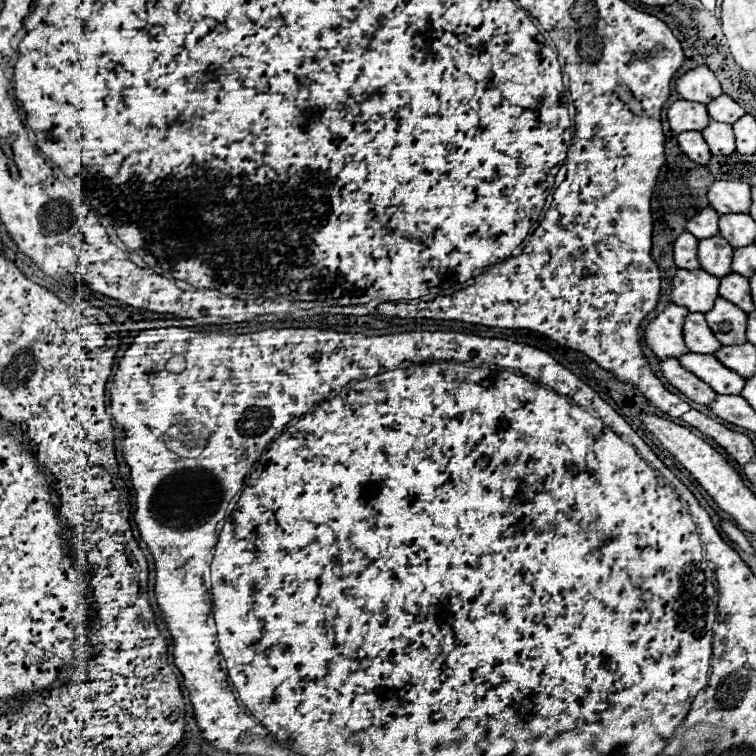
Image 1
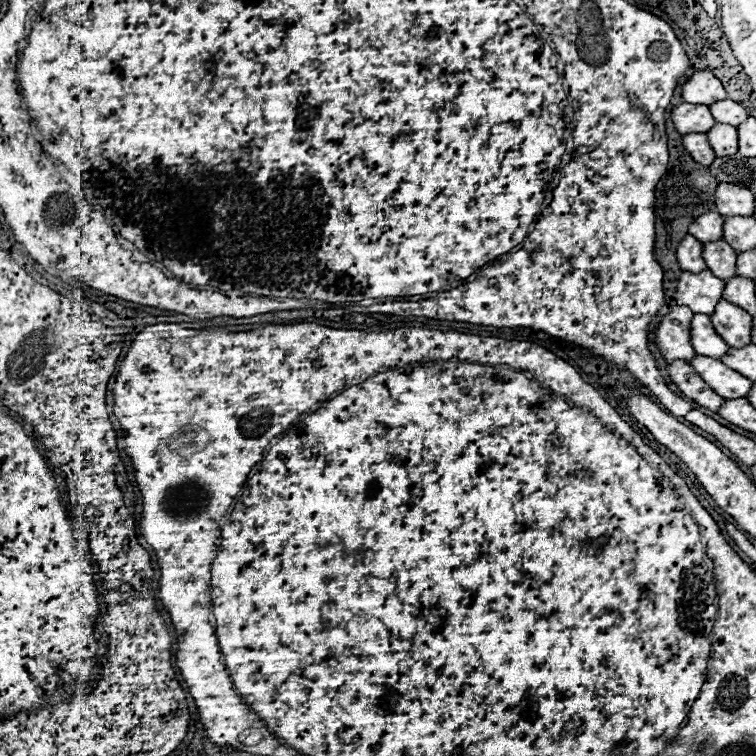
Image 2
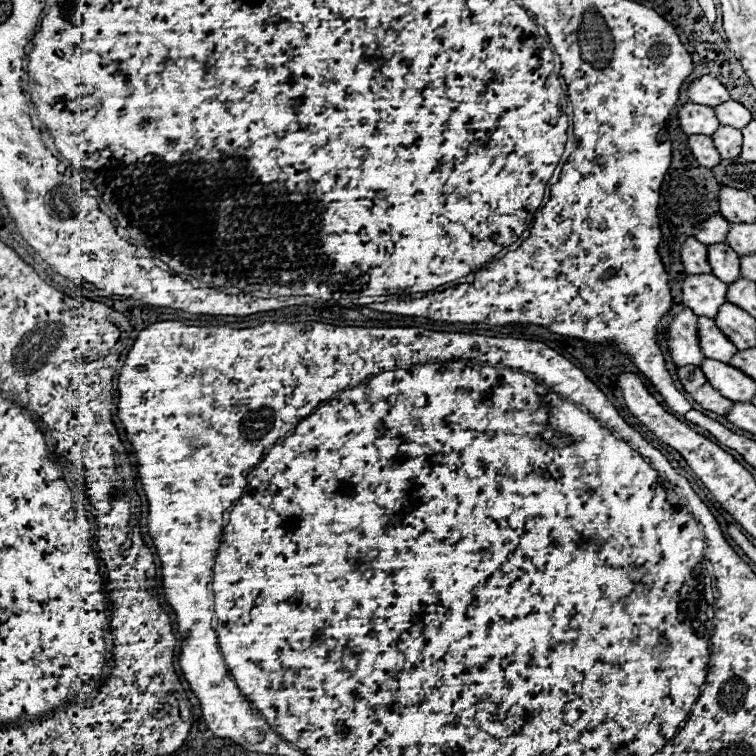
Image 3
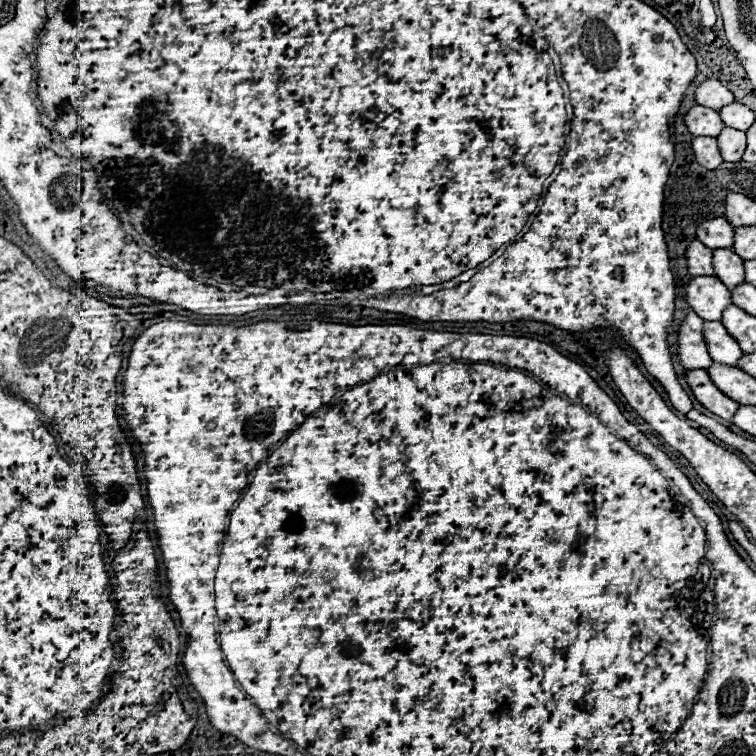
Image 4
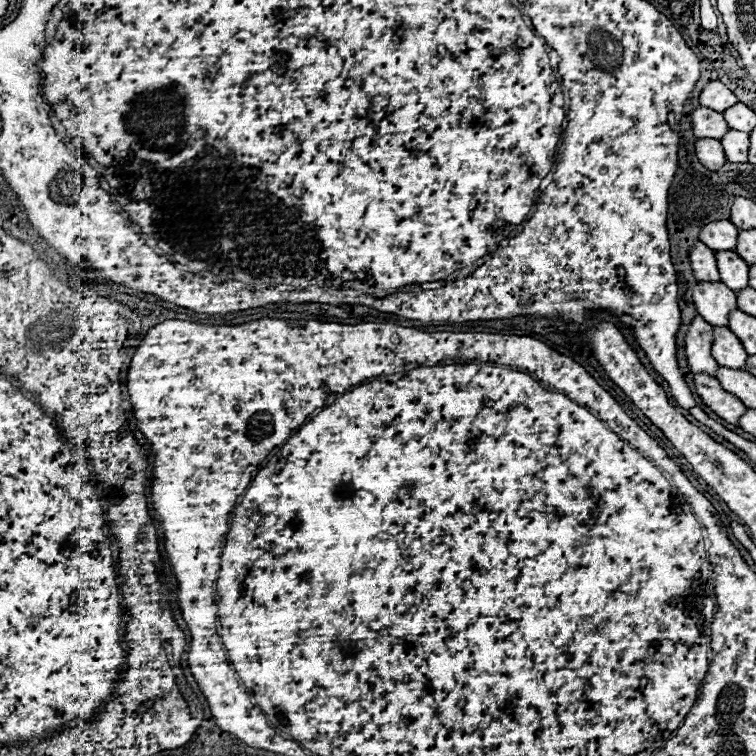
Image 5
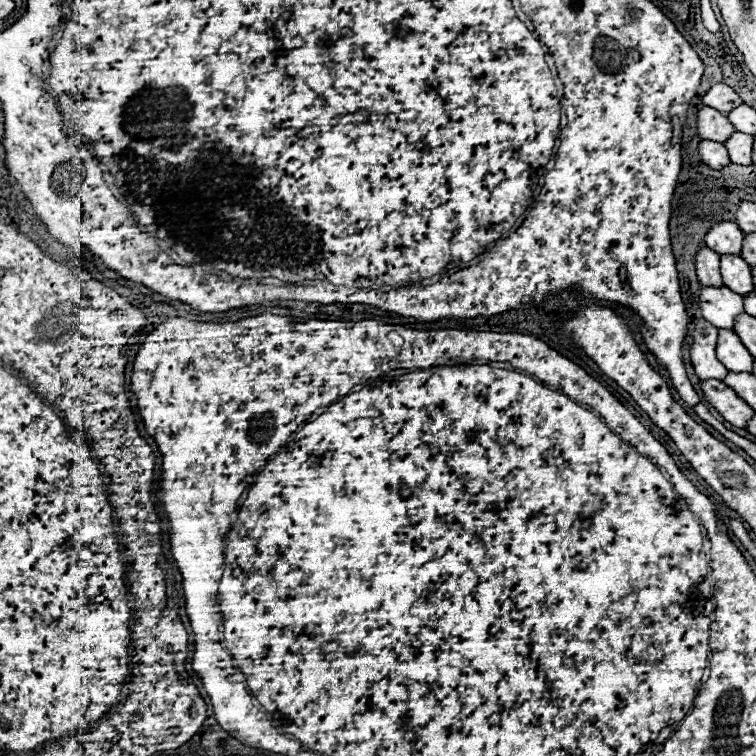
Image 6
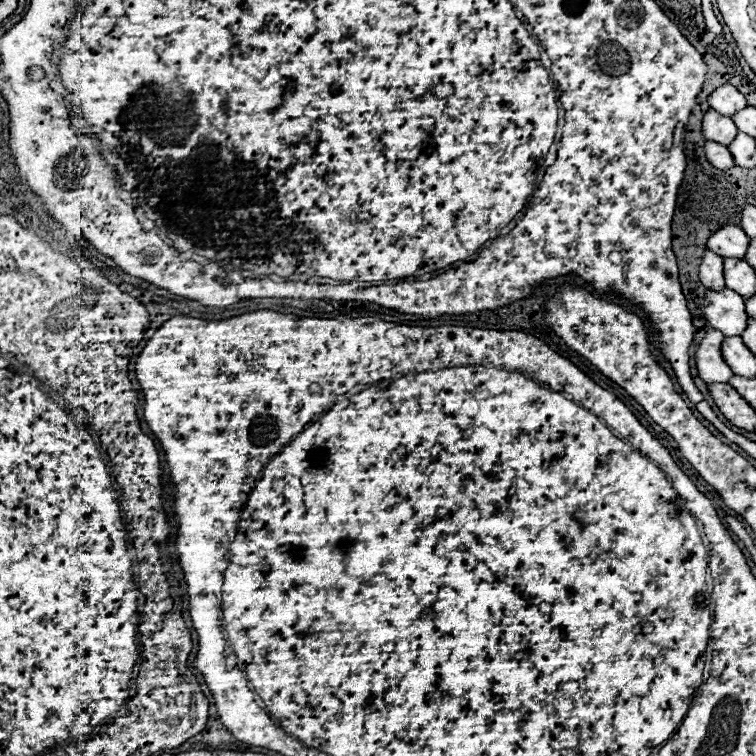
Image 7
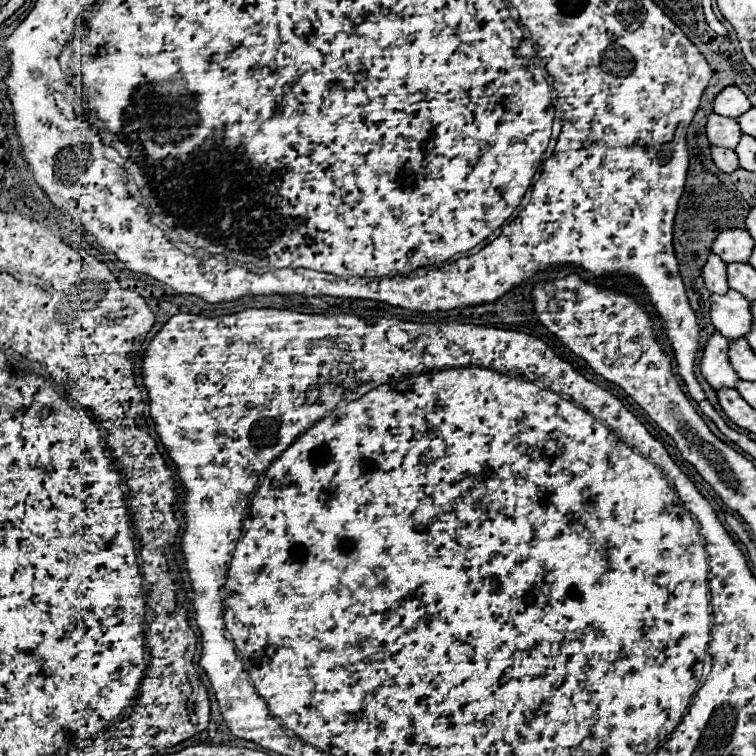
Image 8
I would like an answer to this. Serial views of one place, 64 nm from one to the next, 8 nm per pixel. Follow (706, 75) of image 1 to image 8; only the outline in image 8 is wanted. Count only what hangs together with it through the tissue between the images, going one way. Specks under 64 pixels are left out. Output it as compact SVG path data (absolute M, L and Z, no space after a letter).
M728 86L724 88L716 98L714 98L714 112L720 116L728 116L728 118L738 118L738 114L744 114L746 110L750 110L752 104L750 100L744 96L744 92L736 86Z

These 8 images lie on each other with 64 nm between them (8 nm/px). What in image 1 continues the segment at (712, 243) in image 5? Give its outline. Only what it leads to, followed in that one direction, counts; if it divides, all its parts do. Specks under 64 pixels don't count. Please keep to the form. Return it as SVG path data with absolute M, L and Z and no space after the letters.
M704 208L700 214L696 214L688 222L686 230L690 234L694 234L698 240L714 238L714 236L718 236L718 218L720 218L720 214L716 214L712 208Z

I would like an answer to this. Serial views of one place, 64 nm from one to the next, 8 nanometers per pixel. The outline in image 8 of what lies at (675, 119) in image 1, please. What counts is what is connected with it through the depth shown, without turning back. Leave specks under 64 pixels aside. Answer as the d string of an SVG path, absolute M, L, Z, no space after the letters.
M718 114L708 116L706 134L714 146L732 148L732 150L738 146L740 138L742 138L742 130L740 130L738 122L734 118L726 118L726 116L718 116Z

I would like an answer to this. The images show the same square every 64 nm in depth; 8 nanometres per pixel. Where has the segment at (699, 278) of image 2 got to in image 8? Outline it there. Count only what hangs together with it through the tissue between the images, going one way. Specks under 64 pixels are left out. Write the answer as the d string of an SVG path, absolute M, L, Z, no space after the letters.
M728 290L724 296L712 294L710 300L712 300L710 306L712 324L724 338L738 340L752 330L754 318L750 312L750 302L742 294Z

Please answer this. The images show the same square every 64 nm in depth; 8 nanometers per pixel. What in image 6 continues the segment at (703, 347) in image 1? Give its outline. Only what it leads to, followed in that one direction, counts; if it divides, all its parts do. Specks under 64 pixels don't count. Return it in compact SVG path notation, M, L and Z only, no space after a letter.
M730 330L718 332L718 360L730 370L730 372L752 372L754 358L750 352L738 342L738 334Z

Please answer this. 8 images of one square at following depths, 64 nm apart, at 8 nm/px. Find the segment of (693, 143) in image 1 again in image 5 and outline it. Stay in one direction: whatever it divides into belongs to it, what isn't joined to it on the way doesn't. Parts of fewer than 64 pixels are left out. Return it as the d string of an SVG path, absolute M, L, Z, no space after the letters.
M700 138L696 142L696 156L708 170L718 170L722 164L726 164L726 154L722 150L722 144L712 138Z

